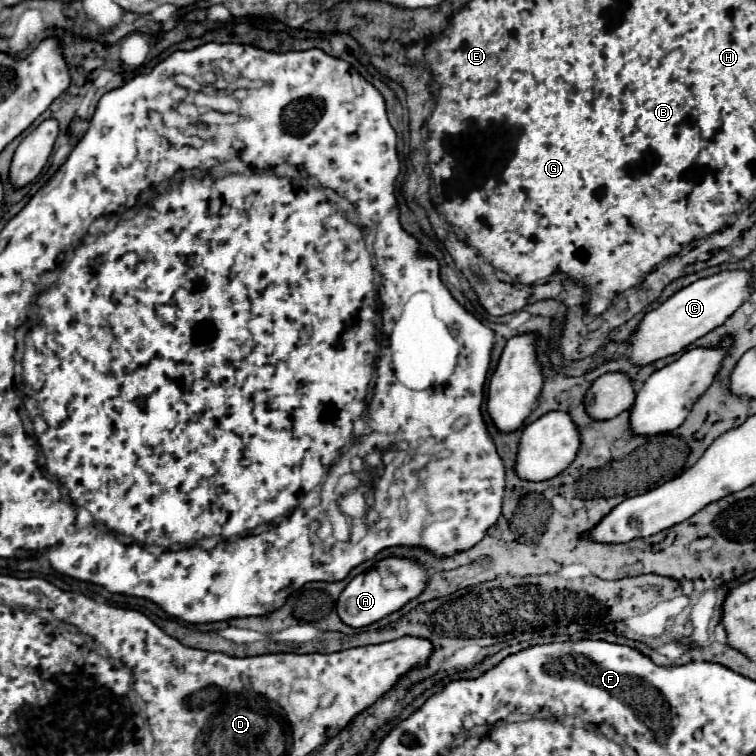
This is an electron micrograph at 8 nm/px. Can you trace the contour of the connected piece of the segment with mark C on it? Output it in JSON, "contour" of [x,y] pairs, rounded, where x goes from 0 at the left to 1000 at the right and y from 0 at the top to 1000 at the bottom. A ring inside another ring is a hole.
{"contour":[[[955,357],[944,365],[926,368],[918,376],[902,381],[868,410],[857,413],[844,431],[844,439],[833,444],[833,476],[841,484],[862,481],[870,474],[907,463],[915,452],[955,431],[997,386],[997,365],[992,357]]]}

